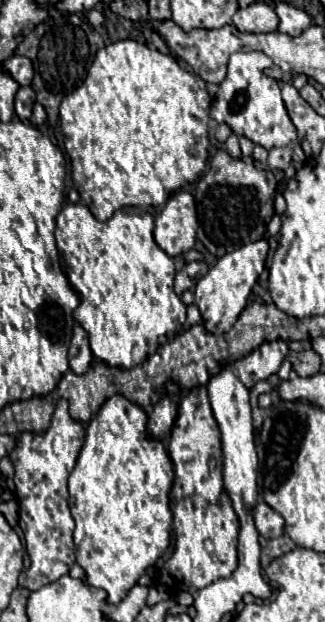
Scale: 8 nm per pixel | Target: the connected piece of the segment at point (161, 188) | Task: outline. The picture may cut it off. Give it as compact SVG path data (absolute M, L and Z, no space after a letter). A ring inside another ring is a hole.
M120 40L120 42L112 42L112 44L104 46L96 54L96 60L92 62L92 68L88 70L88 80L80 88L76 88L76 92L68 94L60 104L60 126L64 132L66 152L72 162L72 182L82 198L82 204L88 206L90 212L98 220L108 220L122 206L164 206L164 202L176 188L180 188L182 184L194 182L202 174L206 160L208 160L208 144L210 144L208 142L208 120L210 120L210 96L208 96L206 82L202 78L190 74L188 70L184 70L174 56L162 54L158 50L150 50L146 44L140 44L136 40ZM156 158L162 158L162 166L158 166L158 168L154 166Z

